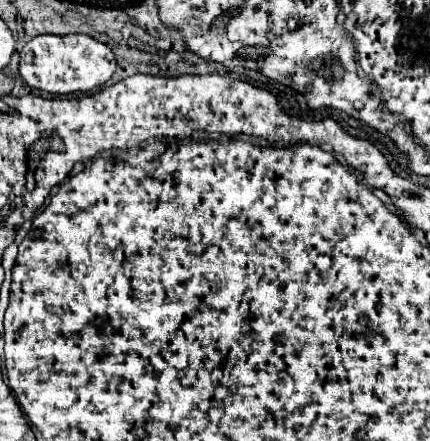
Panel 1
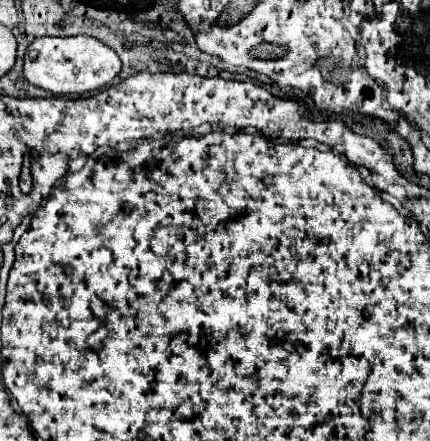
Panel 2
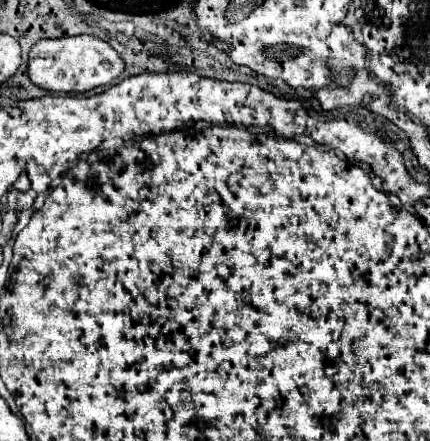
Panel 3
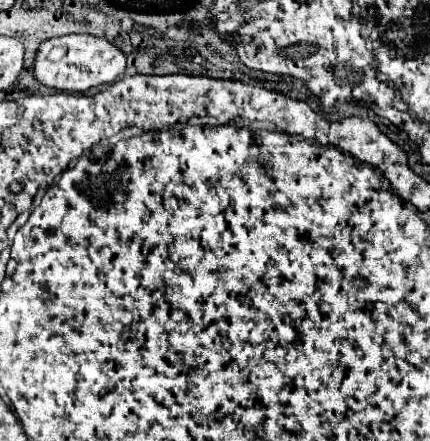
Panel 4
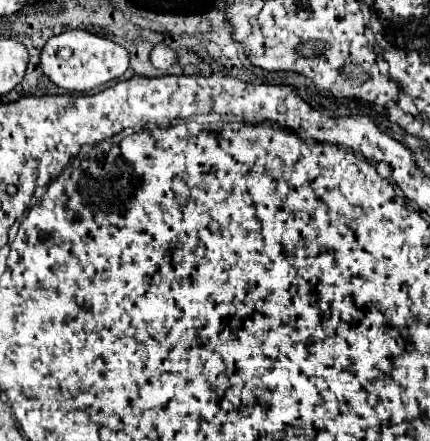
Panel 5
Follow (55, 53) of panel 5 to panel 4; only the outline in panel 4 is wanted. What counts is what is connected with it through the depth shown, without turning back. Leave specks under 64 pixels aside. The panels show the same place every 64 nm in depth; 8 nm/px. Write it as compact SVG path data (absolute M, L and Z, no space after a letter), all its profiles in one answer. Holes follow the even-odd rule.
M66 34L66 36L50 38L40 46L34 64L34 76L42 84L56 90L86 92L88 88L118 80L124 68L126 68L124 52L112 42L108 42L106 38L98 38L92 34Z

